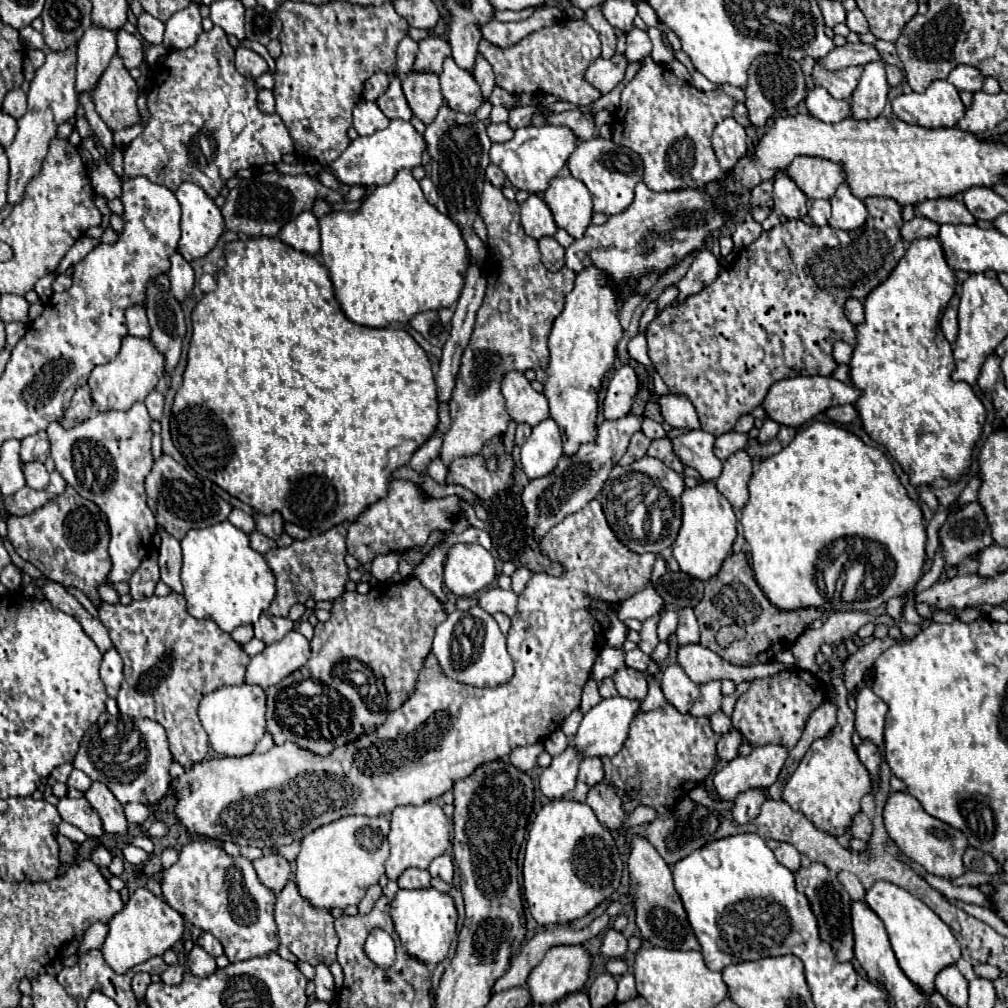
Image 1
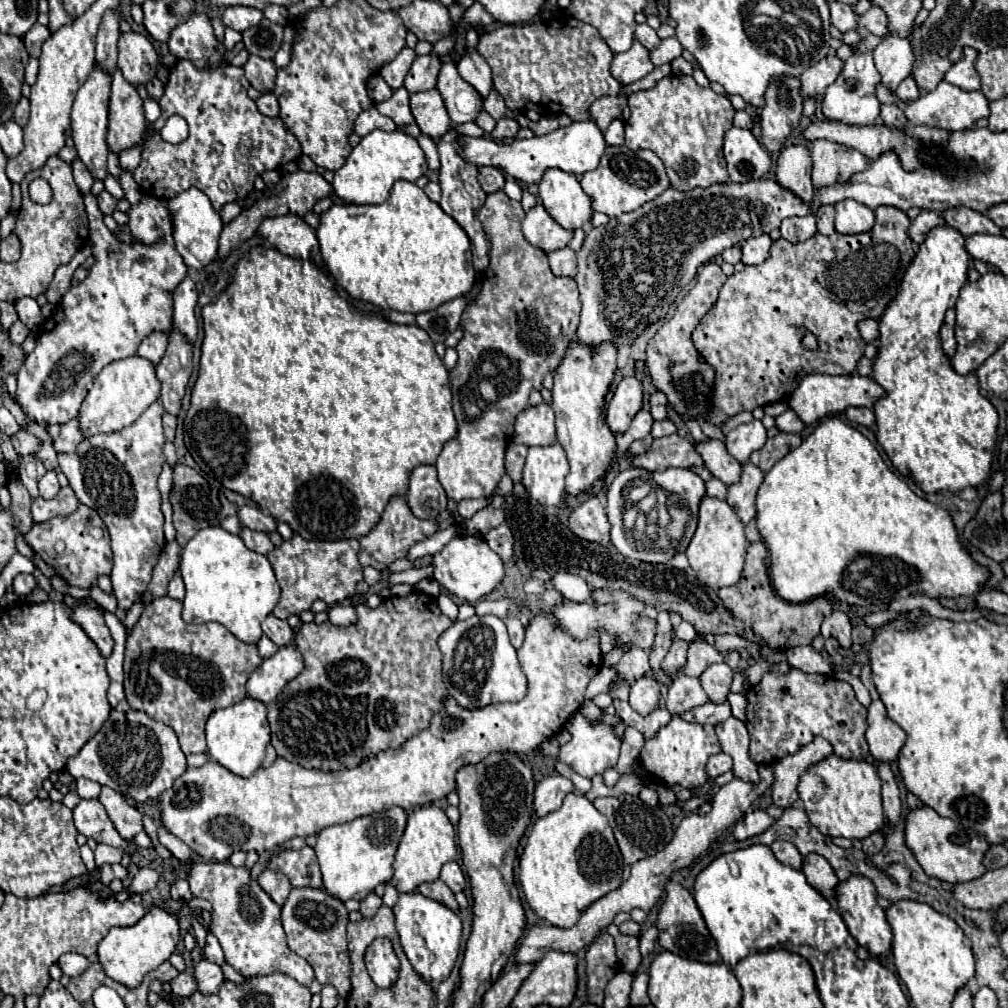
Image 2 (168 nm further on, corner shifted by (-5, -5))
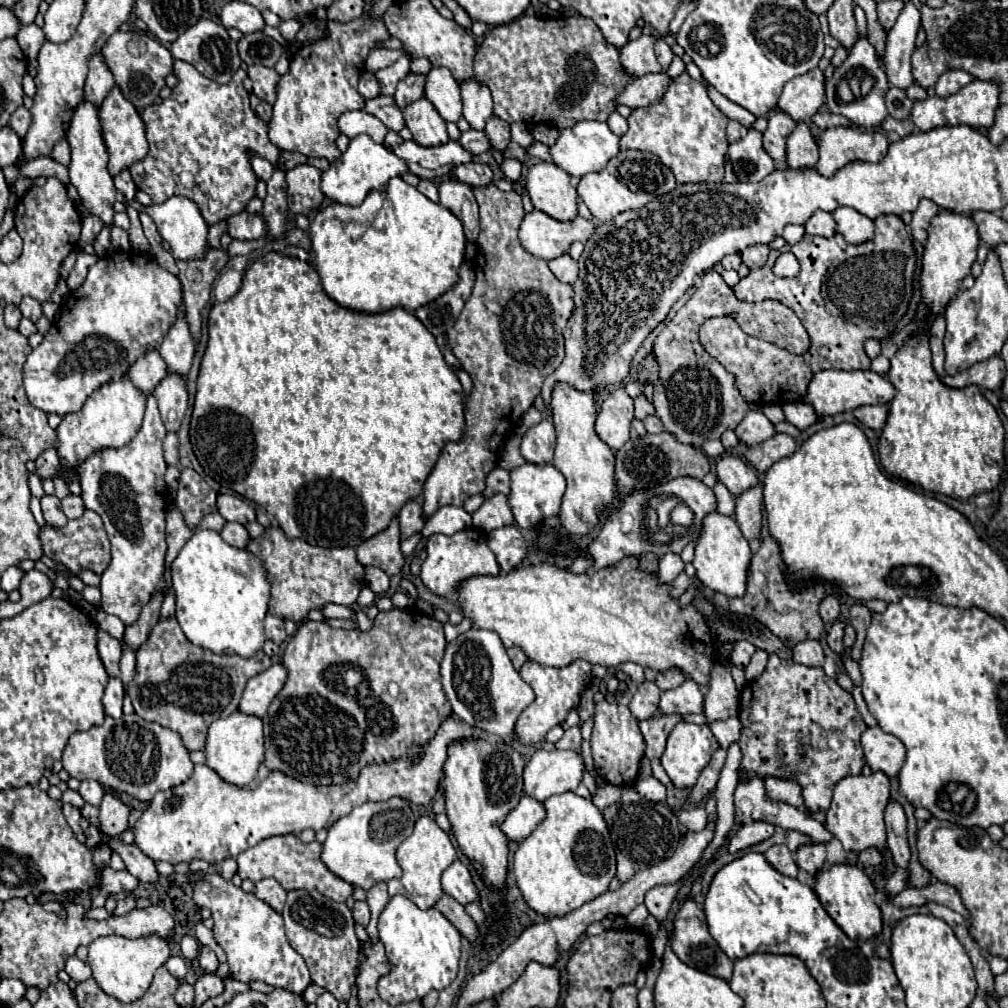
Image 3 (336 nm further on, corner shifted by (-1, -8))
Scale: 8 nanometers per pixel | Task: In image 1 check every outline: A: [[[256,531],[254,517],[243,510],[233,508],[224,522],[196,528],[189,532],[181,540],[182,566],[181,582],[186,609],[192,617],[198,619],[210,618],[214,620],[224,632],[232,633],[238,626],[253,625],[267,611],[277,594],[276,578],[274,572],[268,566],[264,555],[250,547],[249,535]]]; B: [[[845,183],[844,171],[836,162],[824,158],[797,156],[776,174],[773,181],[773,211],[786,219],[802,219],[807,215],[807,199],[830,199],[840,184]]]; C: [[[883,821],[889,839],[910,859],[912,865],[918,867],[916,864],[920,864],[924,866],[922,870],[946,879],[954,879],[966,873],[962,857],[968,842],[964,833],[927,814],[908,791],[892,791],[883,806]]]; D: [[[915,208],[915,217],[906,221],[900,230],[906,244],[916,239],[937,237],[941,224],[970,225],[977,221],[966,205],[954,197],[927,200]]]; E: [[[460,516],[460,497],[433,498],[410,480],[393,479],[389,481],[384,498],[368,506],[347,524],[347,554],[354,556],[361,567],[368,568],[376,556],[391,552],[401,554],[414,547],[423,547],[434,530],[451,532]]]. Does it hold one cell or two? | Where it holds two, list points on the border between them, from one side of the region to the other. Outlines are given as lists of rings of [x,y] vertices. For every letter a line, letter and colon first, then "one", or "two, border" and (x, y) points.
A: two, border (226, 519), (238, 527), (249, 534)
B: two, border (785, 170), (784, 172), (807, 198)
C: one
D: two, border (915, 217), (923, 216), (931, 221), (935, 221), (939, 225)
E: one

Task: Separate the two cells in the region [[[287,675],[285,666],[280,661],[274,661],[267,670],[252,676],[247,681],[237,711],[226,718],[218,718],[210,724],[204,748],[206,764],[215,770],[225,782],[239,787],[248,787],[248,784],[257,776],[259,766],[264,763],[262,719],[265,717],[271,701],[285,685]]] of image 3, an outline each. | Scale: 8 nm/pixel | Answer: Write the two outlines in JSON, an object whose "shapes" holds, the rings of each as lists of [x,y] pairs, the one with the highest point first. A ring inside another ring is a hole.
{"shapes":[[[[274,661],[267,670],[252,676],[247,681],[238,710],[263,719],[271,701],[285,685],[287,675],[285,666],[280,661]]],[[[233,712],[226,718],[218,718],[210,724],[204,753],[206,764],[215,770],[225,782],[239,787],[248,787],[257,776],[259,766],[264,763],[264,727],[262,719],[251,714]]]]}

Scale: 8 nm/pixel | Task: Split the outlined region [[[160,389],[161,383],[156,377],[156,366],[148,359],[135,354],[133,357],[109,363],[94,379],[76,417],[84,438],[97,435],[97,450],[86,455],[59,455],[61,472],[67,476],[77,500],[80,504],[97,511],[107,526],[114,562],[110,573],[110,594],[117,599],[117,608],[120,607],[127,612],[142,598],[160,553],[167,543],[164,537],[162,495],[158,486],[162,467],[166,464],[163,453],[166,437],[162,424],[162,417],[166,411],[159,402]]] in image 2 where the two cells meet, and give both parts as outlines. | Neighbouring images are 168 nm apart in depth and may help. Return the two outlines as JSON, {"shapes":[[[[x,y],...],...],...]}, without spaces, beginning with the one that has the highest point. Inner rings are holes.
{"shapes":[[[[135,354],[106,365],[94,379],[77,414],[78,427],[84,438],[98,434],[113,434],[135,423],[152,403],[160,400],[161,383],[156,377],[156,366]]],[[[159,401],[152,403],[135,423],[113,434],[98,434],[95,452],[59,455],[61,472],[67,476],[77,500],[97,511],[107,526],[114,562],[110,594],[117,599],[117,608],[127,612],[142,598],[167,543],[158,486],[162,467],[166,464],[163,453],[166,437],[162,424],[165,413]]]]}

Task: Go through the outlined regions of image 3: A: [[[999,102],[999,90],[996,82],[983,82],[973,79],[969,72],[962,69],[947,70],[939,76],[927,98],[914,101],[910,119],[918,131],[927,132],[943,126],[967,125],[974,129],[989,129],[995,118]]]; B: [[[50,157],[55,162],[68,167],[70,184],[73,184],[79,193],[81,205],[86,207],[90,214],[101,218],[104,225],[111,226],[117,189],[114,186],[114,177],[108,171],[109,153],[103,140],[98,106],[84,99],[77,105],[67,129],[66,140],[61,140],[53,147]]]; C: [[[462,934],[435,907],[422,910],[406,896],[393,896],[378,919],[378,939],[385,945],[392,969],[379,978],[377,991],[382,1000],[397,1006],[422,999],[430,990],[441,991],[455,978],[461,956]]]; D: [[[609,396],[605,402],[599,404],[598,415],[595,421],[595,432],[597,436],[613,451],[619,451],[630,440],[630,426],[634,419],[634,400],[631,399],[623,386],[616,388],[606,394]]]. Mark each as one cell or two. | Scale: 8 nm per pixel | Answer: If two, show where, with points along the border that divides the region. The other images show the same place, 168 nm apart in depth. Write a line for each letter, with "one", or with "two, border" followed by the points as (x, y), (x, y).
A: two, border (973, 81), (970, 81), (955, 93), (945, 96), (938, 95), (933, 89)
B: two, border (66, 138), (70, 152), (68, 167)
C: one
D: one

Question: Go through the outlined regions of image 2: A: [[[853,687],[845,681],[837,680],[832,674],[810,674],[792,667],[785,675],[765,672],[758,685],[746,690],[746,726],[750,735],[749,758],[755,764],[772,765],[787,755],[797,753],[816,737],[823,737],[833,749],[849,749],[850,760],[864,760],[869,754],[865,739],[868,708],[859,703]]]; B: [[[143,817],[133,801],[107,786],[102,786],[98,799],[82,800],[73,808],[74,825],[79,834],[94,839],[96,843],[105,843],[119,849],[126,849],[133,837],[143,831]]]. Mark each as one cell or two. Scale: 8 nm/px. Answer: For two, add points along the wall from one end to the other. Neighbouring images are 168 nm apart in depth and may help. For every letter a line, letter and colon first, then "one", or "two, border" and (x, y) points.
A: one
B: two, border (98, 799), (116, 831), (130, 842)

